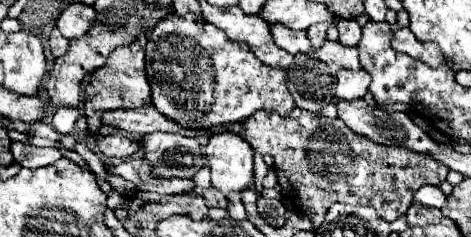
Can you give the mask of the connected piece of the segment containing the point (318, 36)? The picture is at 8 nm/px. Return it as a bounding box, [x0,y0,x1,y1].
[306,24,328,48]

